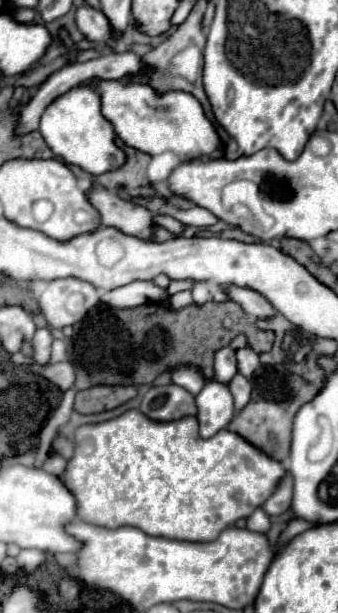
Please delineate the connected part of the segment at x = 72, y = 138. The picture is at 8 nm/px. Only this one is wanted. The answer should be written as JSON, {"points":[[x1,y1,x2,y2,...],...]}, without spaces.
{"points":[[76,86,74,90,62,94,62,98,56,98,44,110,38,130,56,156,94,176,124,164,124,152,114,144,116,134,100,112,100,96,90,86]]}

